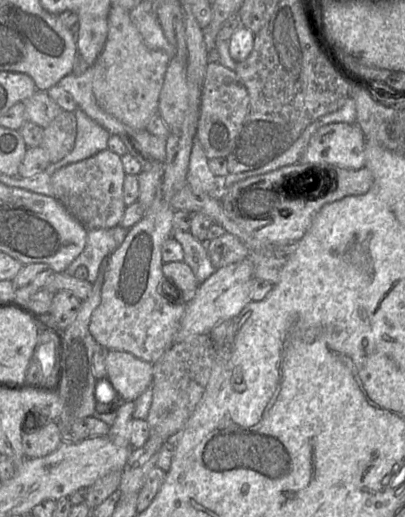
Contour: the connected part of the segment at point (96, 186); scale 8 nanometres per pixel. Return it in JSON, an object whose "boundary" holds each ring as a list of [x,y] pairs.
{"boundary":[[[106,149],[60,168],[53,173],[51,184],[55,198],[88,231],[110,229],[119,224],[127,207],[123,199],[125,176],[121,156]]]}

